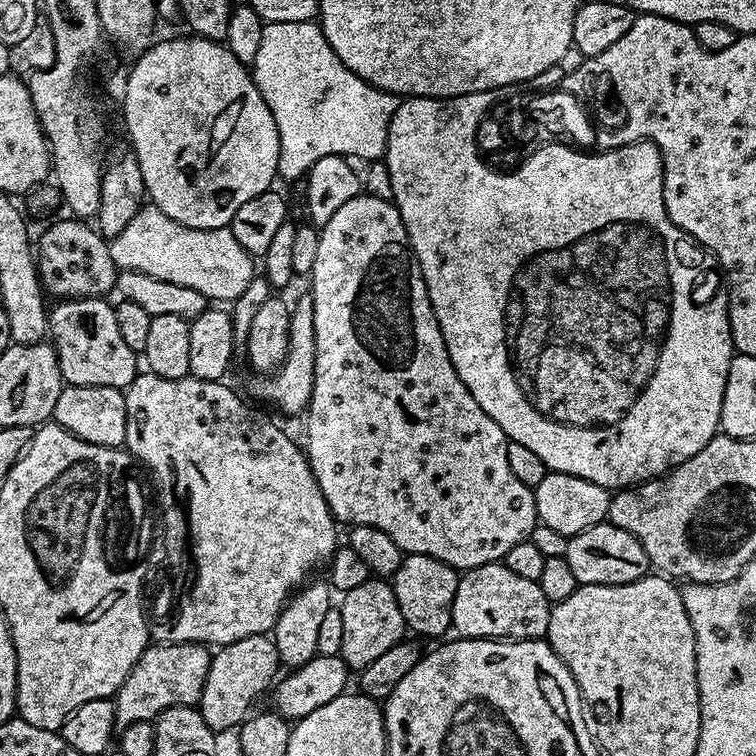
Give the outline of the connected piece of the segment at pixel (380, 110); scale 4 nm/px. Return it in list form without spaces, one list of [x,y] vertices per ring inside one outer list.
[[[310,20],[281,24],[265,23],[262,30],[262,46],[250,71],[278,130],[280,153],[276,171],[281,181],[283,179],[303,181],[310,166],[314,166],[318,158],[327,156],[347,156],[357,161],[385,159],[388,150],[388,131],[401,97],[394,92],[384,92],[370,82],[358,78],[358,74],[354,74],[354,70],[347,68],[342,58],[338,58],[330,42],[326,42],[319,23]]]

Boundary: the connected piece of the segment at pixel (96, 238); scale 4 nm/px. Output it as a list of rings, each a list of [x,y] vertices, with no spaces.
[[[67,218],[52,224],[41,236],[38,236],[38,251],[35,253],[36,266],[40,269],[40,282],[49,297],[60,300],[81,300],[87,296],[107,297],[116,287],[118,269],[114,258],[110,258],[109,241],[101,236],[91,223],[79,218]]]

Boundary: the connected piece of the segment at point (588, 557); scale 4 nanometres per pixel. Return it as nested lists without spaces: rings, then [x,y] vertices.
[[[607,522],[590,526],[590,530],[582,530],[582,534],[571,537],[564,559],[568,561],[570,570],[574,570],[577,585],[625,584],[641,580],[650,572],[648,555],[646,550],[642,550],[642,542],[638,542],[634,534]]]

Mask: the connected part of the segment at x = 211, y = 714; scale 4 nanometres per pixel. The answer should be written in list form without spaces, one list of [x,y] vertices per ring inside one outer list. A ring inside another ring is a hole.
[[[251,635],[238,642],[221,645],[212,655],[200,695],[198,711],[203,720],[218,734],[223,733],[222,730],[239,727],[249,713],[250,702],[271,687],[280,667],[277,646],[269,635]]]

